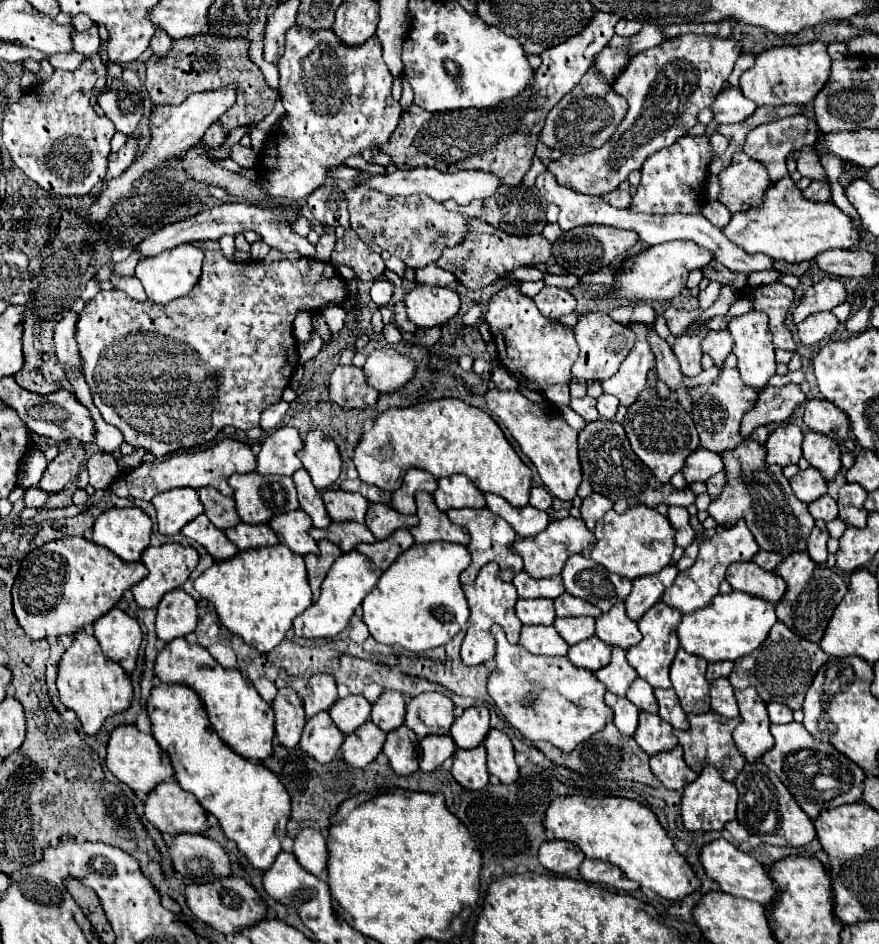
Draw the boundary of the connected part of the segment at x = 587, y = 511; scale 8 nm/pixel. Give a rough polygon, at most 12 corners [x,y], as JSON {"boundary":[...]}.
{"boundary":[[602,494],[582,500],[580,512],[588,530],[612,508]]}

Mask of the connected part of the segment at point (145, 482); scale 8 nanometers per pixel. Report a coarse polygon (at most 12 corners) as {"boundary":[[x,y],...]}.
{"boundary":[[224,438],[206,452],[142,462],[110,490],[152,500],[172,488],[212,486],[256,470],[248,444]]}

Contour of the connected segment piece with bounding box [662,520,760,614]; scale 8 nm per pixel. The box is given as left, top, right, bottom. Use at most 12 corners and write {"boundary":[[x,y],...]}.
{"boundary":[[744,520],[702,540],[698,560],[662,602],[684,614],[708,606],[726,568],[760,548]]}

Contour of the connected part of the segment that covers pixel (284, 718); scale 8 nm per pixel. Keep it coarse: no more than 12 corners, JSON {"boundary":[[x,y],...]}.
{"boundary":[[280,688],[272,702],[276,738],[296,746],[306,724],[302,700]]}

